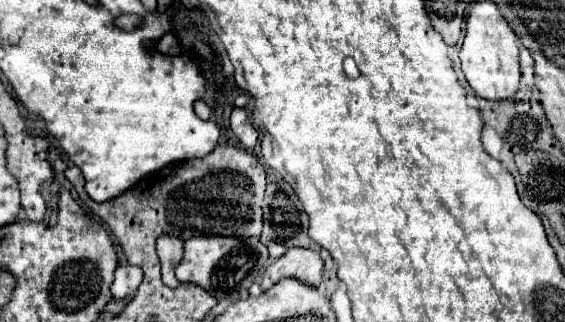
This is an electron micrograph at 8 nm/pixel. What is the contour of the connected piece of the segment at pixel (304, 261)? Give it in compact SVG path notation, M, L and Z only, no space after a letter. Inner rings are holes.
M289 248L287 254L277 258L263 274L261 288L269 290L281 278L297 278L301 282L319 286L323 274L323 258L311 248Z

